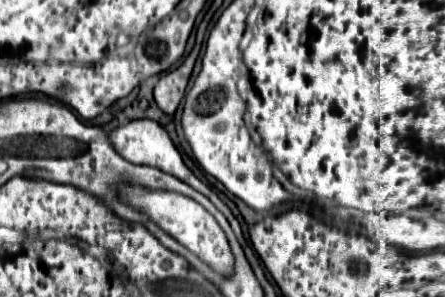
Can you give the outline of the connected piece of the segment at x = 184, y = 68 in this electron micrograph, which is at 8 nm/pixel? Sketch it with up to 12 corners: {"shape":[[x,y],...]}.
{"shape":[[198,52],[162,74],[154,100],[164,114],[176,112]]}

